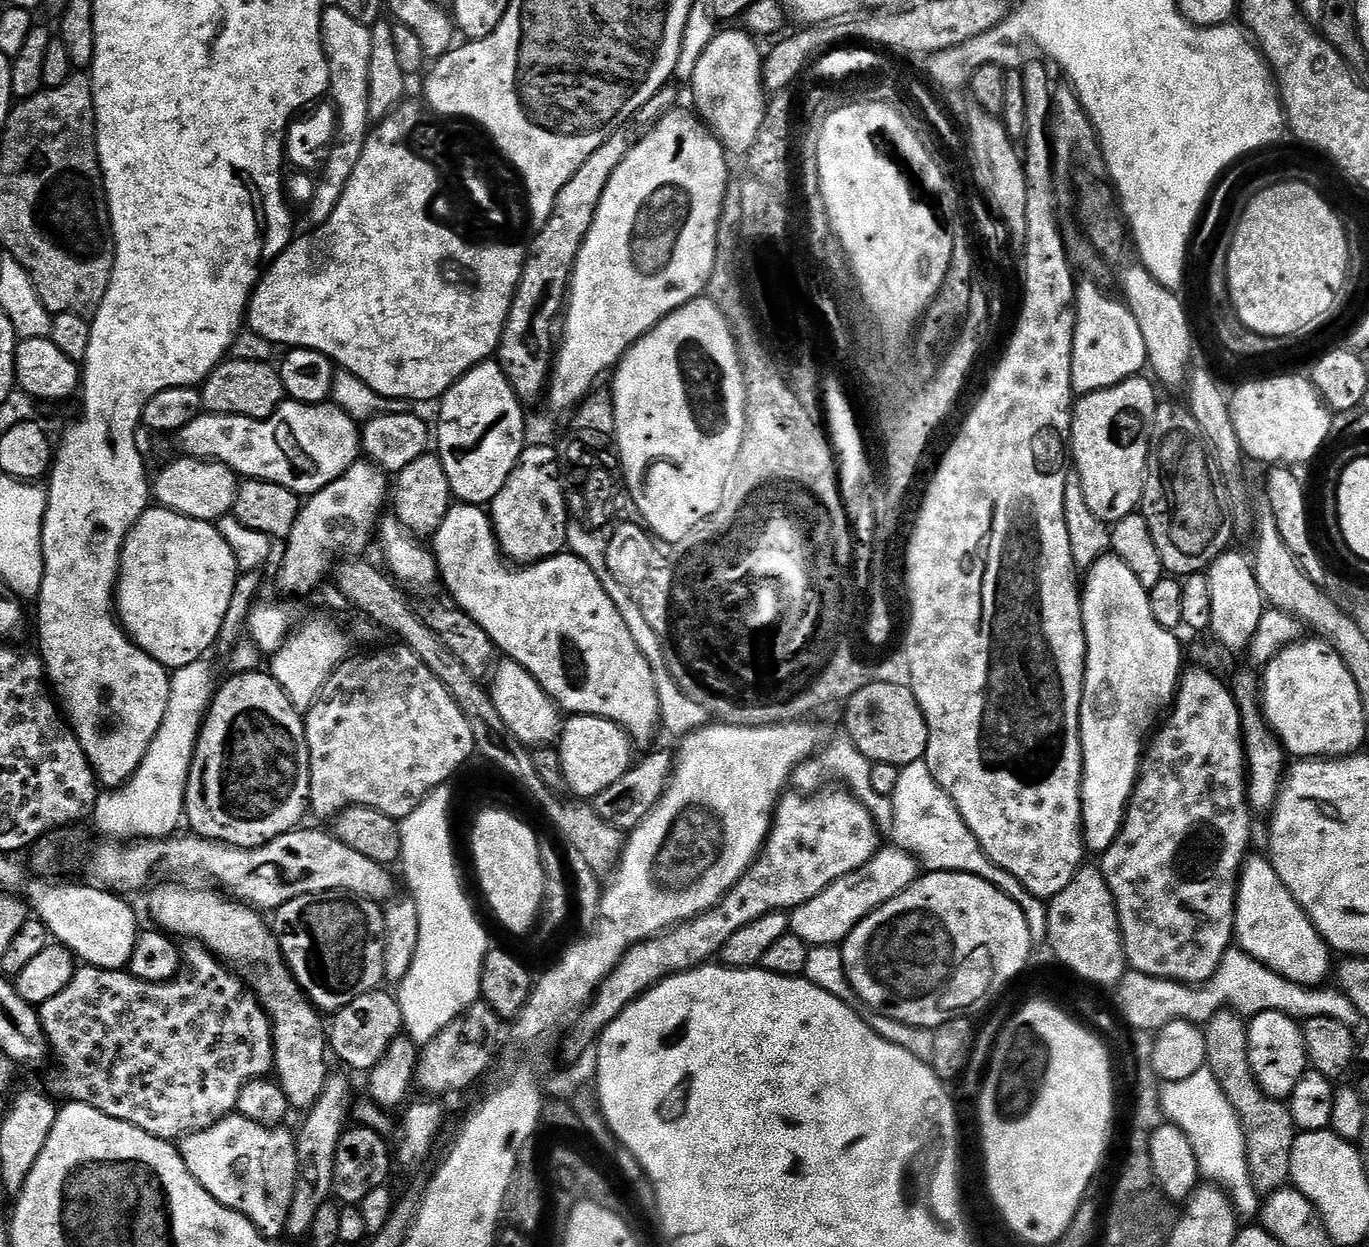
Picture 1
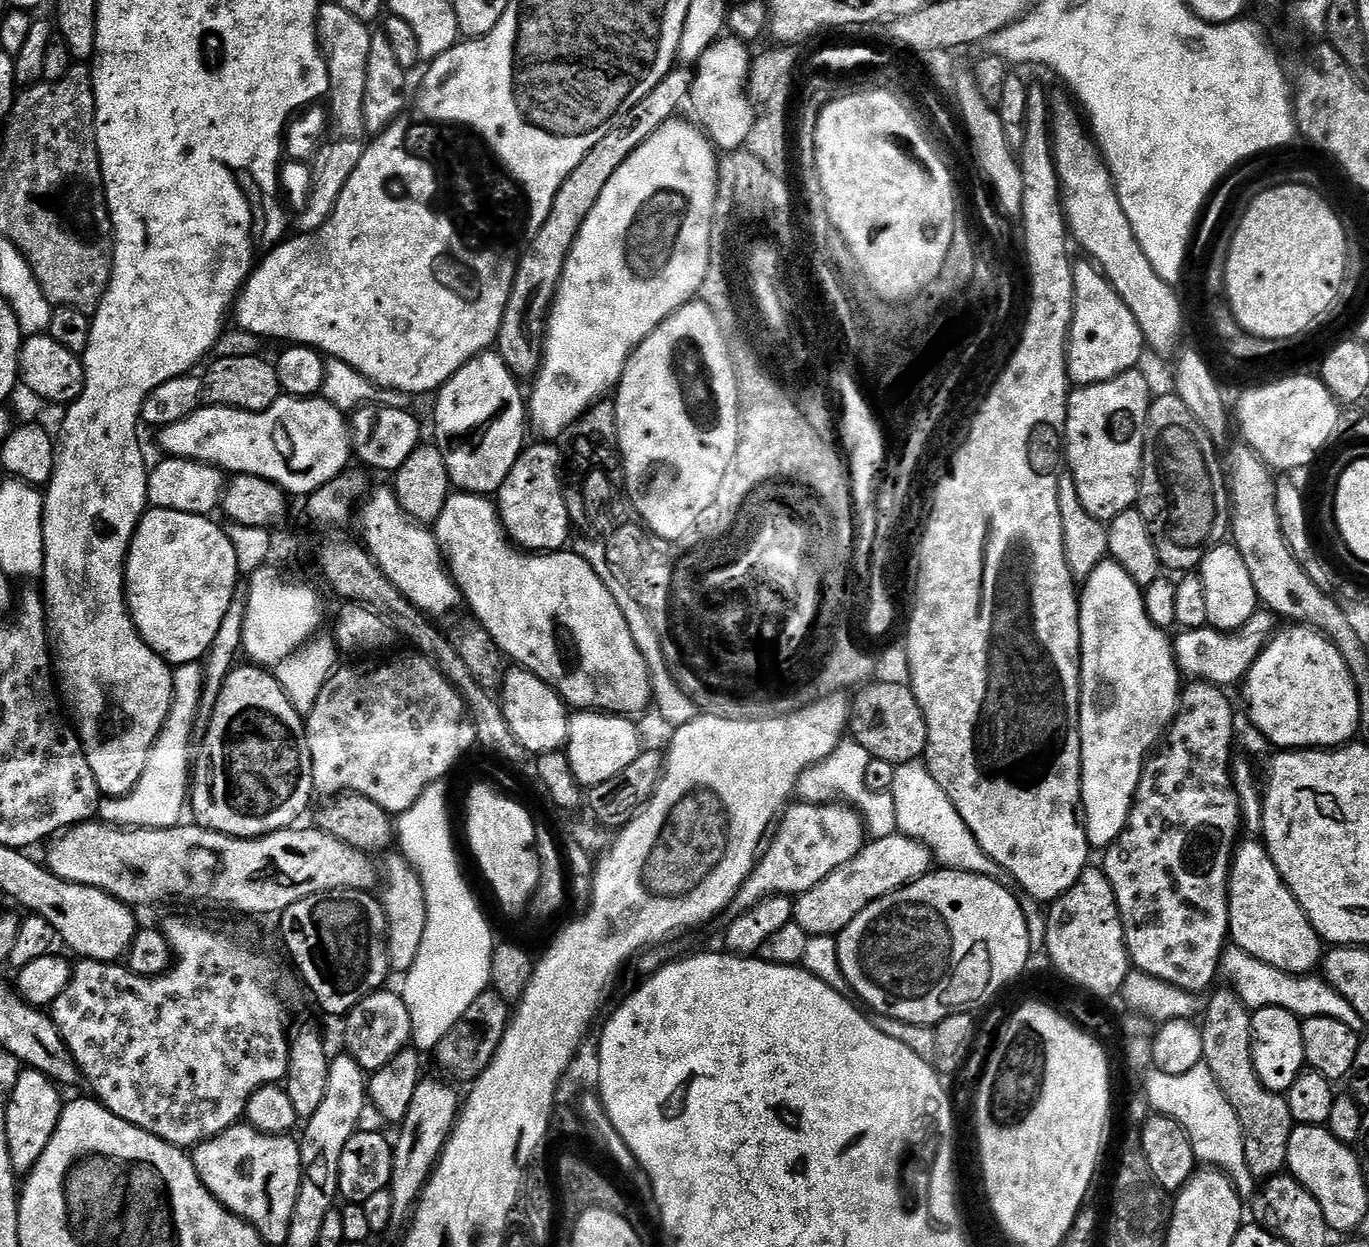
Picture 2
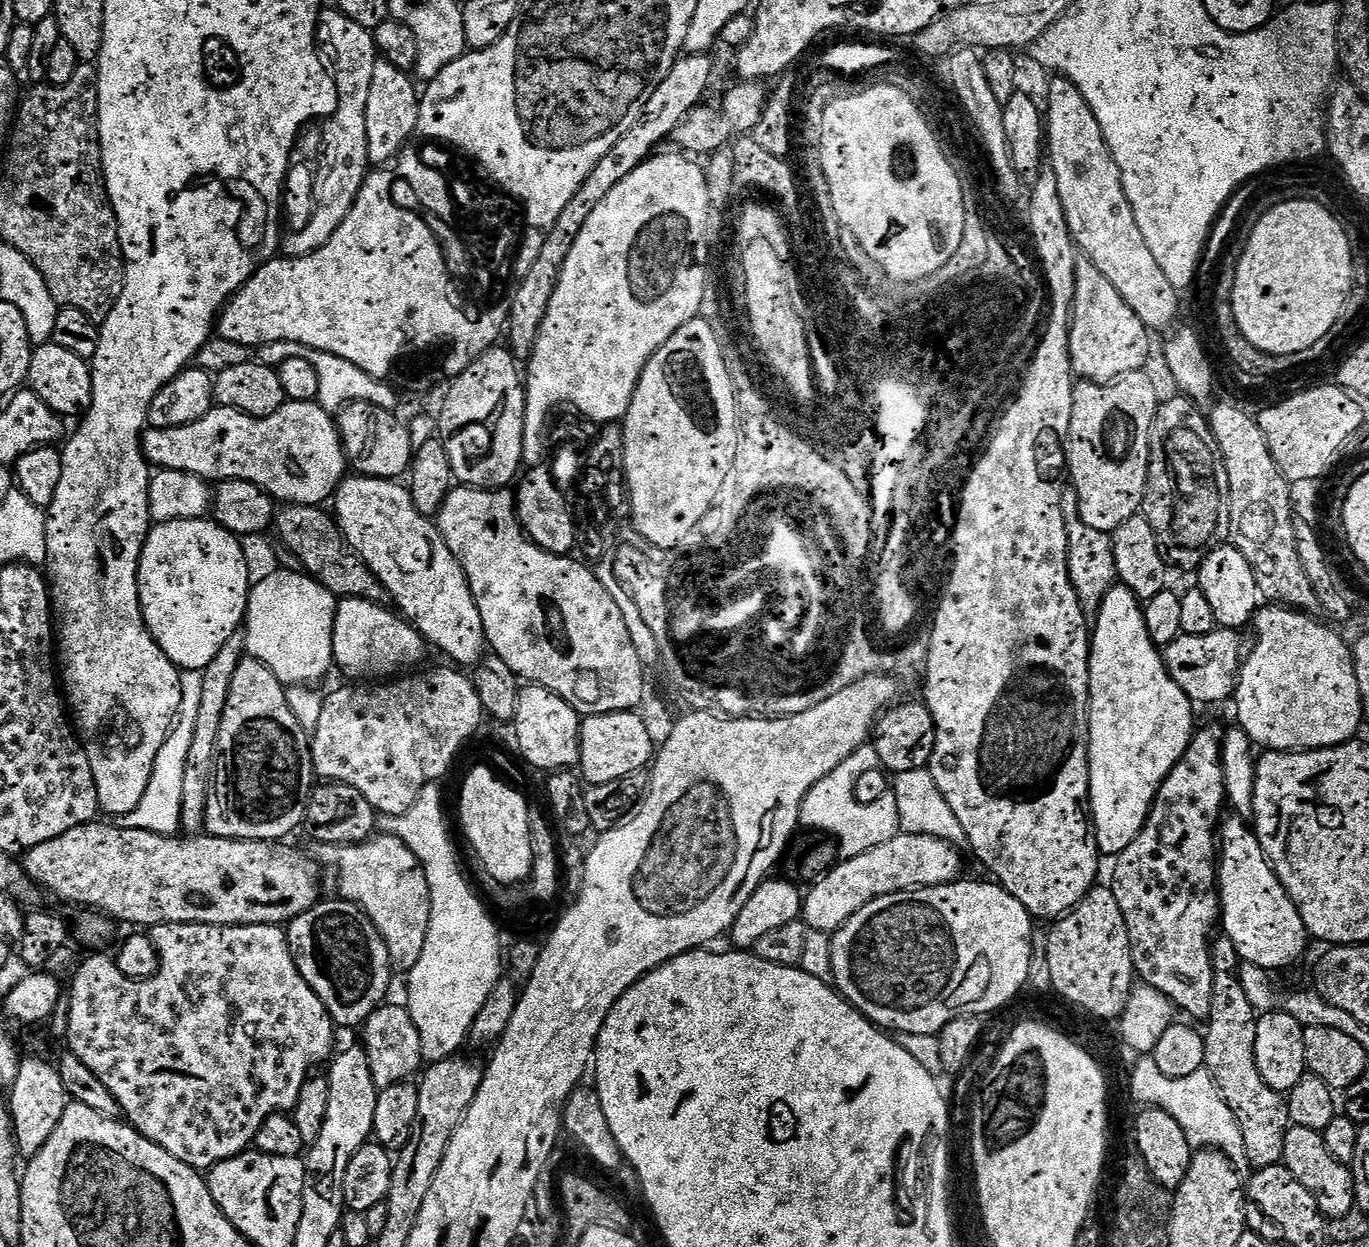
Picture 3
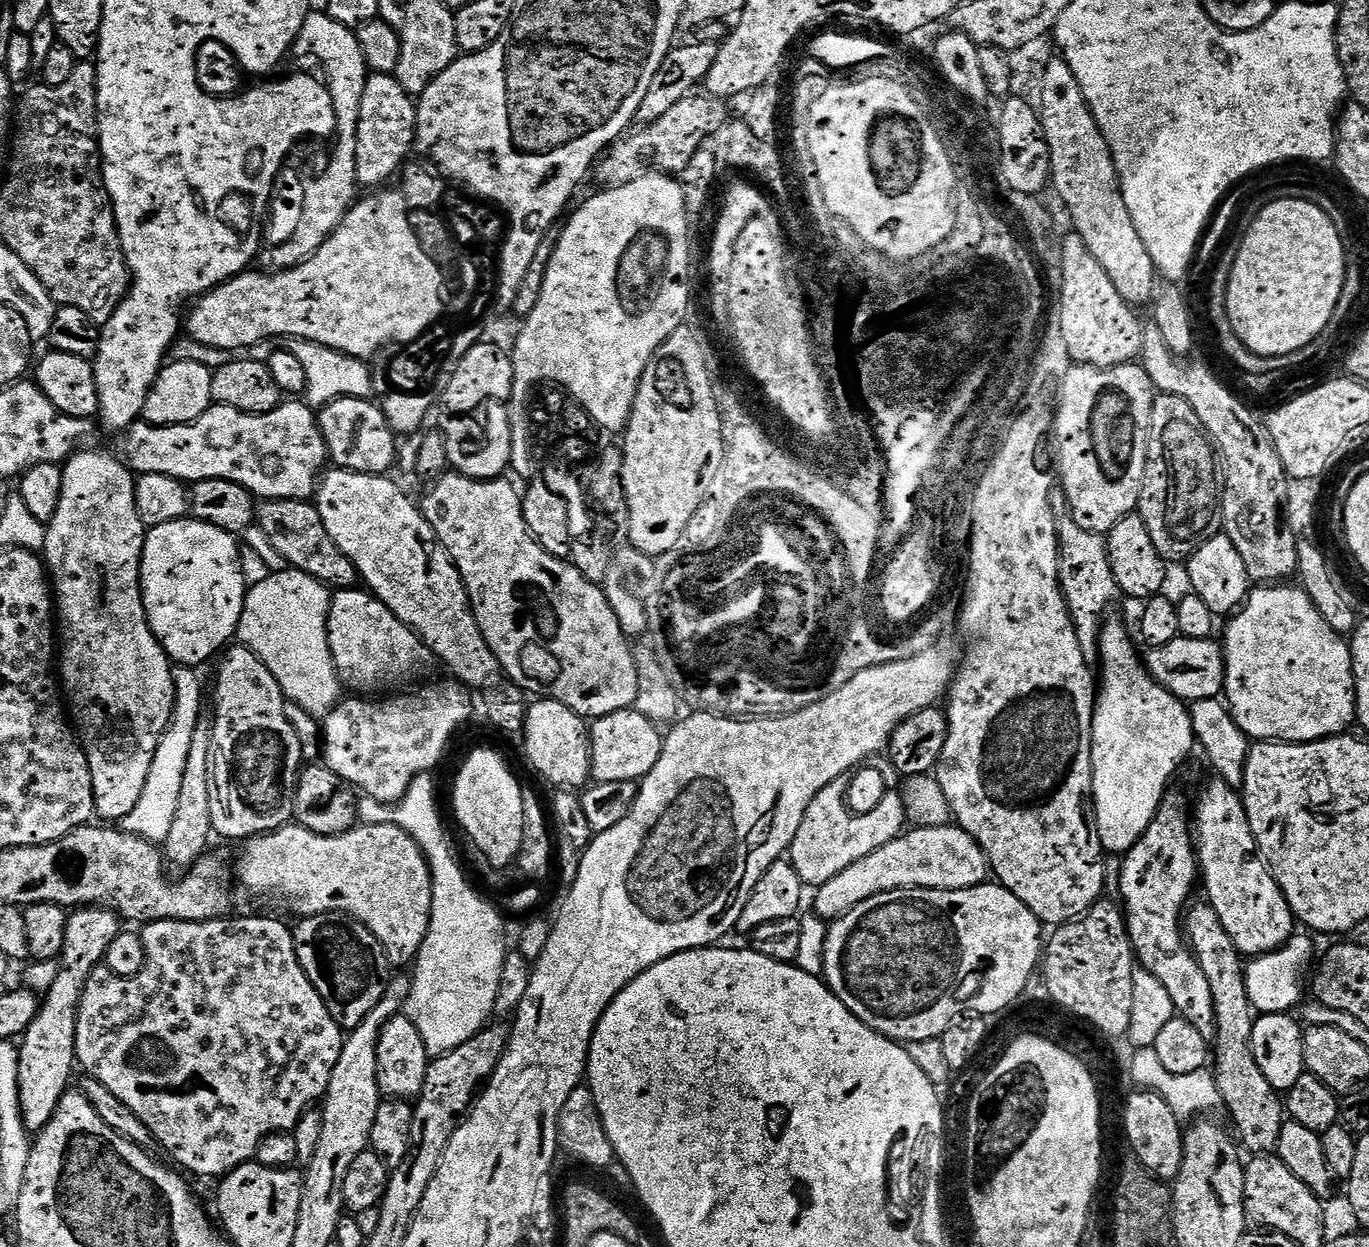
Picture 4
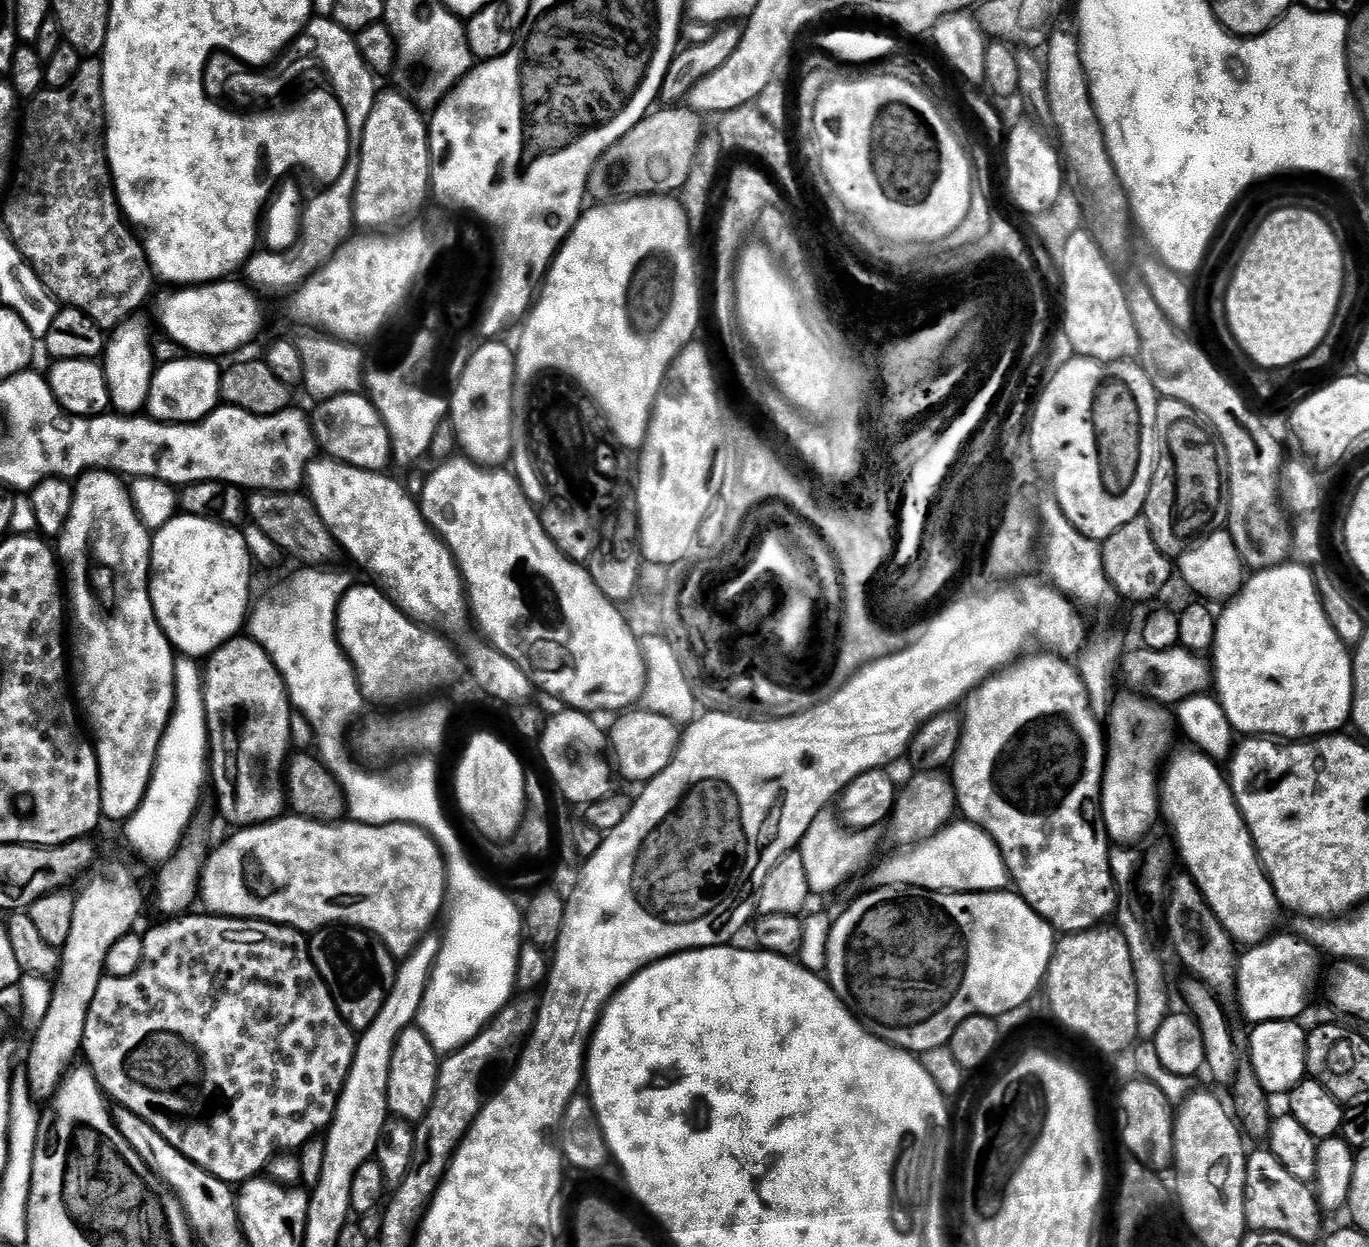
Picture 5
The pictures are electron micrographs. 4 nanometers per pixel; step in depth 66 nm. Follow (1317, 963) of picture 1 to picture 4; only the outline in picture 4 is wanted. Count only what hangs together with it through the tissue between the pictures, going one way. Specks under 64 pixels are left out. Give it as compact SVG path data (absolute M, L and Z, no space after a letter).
M1212 778L1212 781L1205 786L1200 801L1197 804L1195 801L1194 843L1198 872L1202 877L1202 888L1204 884L1205 890L1208 891L1207 903L1211 904L1213 910L1218 914L1222 926L1226 926L1226 934L1230 934L1241 957L1265 956L1267 952L1281 948L1294 934L1292 911L1282 890L1277 886L1275 878L1268 871L1268 865L1264 863L1263 859L1257 858L1256 839L1250 830L1250 822L1244 809L1241 793L1232 789L1224 780Z

